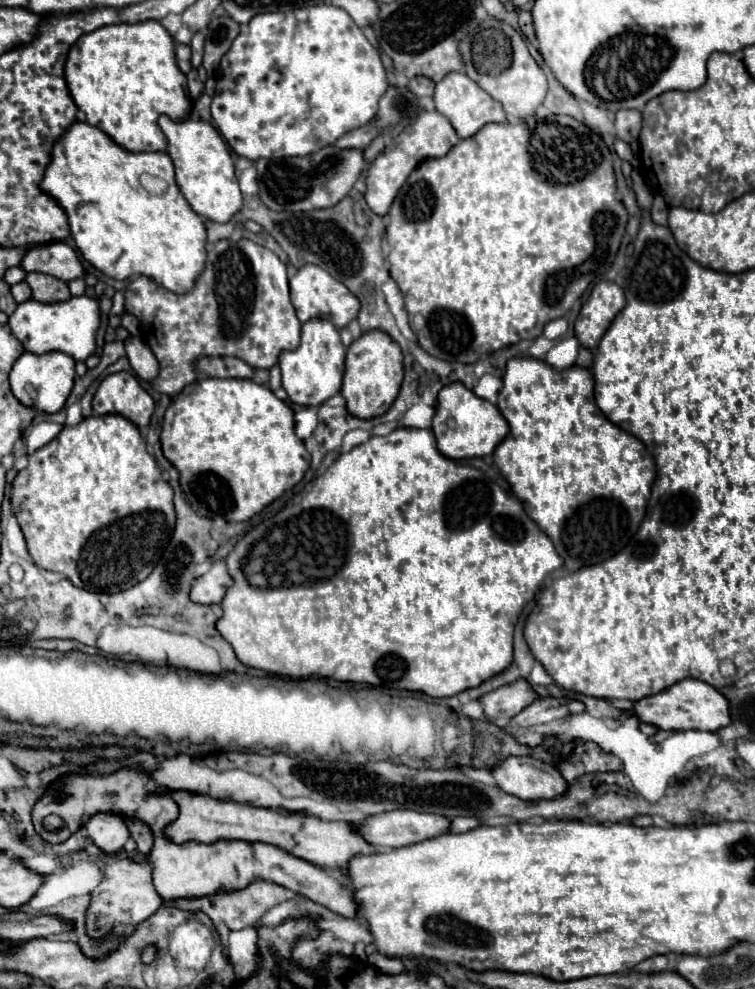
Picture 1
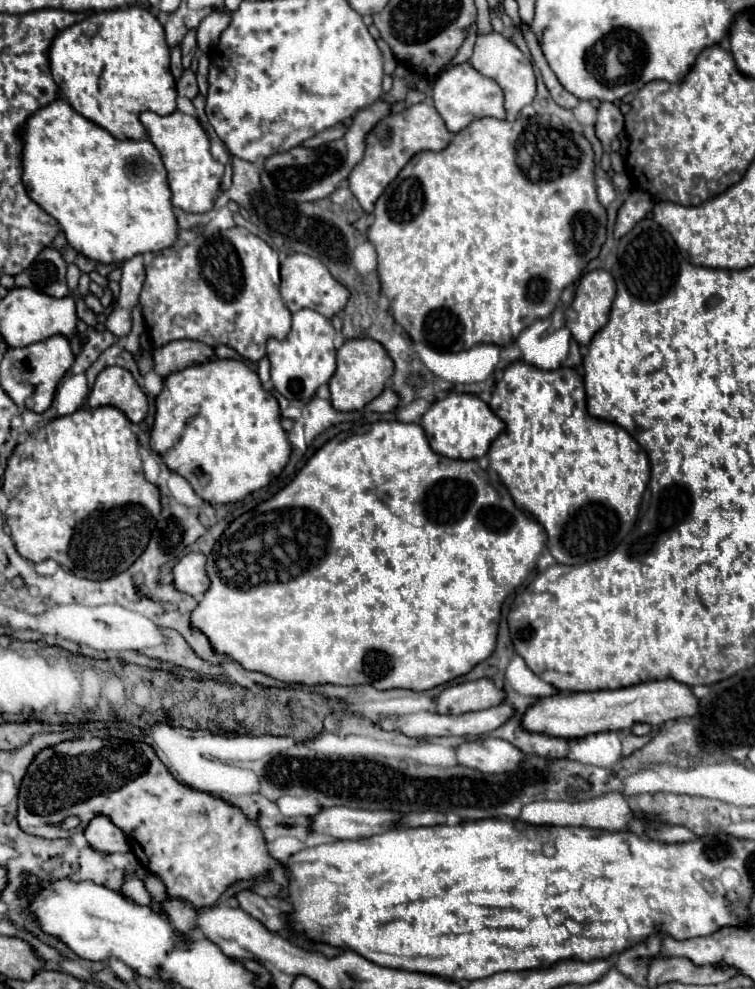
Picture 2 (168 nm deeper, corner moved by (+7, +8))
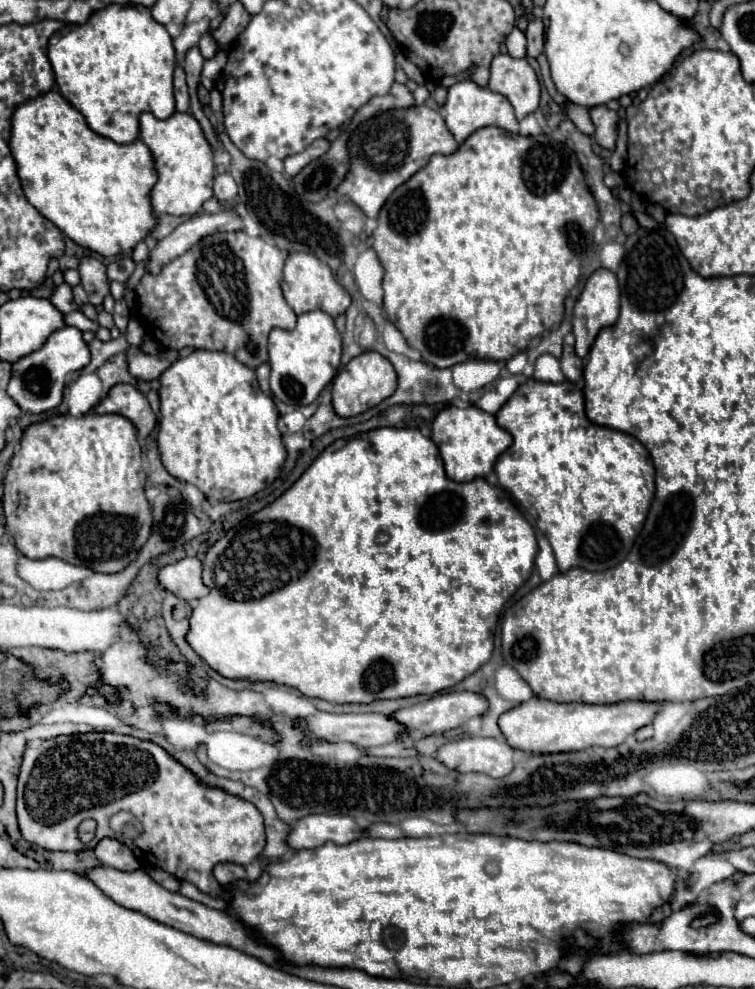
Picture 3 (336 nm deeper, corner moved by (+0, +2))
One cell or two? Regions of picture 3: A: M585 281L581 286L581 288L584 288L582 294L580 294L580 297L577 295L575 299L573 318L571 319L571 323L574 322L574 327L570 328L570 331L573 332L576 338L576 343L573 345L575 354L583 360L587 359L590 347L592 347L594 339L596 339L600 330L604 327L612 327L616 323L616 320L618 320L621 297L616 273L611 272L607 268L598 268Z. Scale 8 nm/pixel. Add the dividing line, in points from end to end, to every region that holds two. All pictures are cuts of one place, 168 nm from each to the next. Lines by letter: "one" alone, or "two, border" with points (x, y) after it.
A: one

